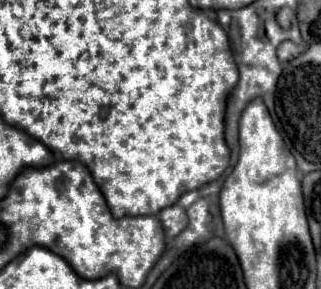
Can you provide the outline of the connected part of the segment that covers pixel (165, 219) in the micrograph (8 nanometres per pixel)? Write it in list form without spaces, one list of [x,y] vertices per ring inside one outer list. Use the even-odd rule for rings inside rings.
[[[171,205],[171,207],[163,209],[163,211],[159,213],[159,219],[161,219],[163,229],[165,229],[165,235],[167,235],[169,239],[177,237],[177,235],[189,225],[189,219],[187,219],[185,209],[179,207],[179,205]]]

